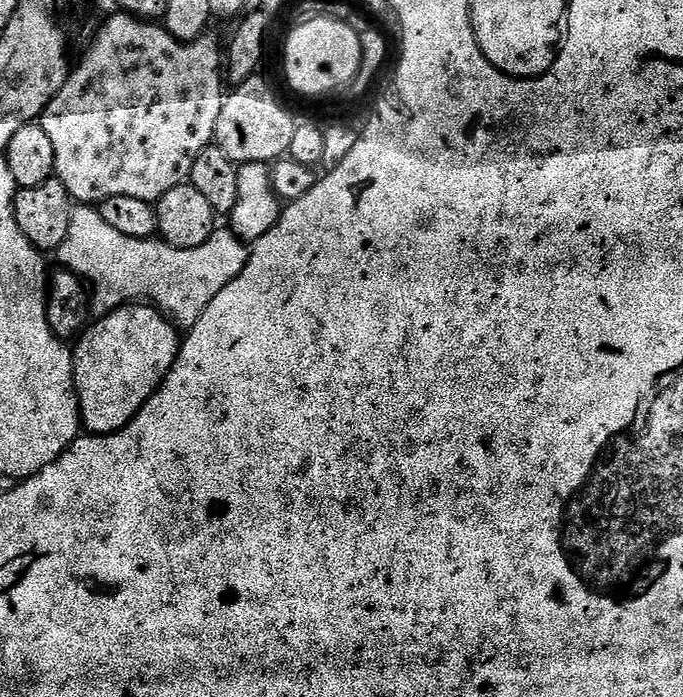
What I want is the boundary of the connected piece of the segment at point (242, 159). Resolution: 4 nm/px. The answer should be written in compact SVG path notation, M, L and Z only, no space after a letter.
M263 75L251 76L235 85L225 95L222 114L218 114L218 126L214 137L215 147L226 154L236 165L267 164L288 156L290 138L294 138L297 121L280 105L272 88L262 78Z

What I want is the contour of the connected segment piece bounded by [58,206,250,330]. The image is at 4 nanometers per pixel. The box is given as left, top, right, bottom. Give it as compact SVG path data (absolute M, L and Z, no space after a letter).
M92 206L73 207L70 218L70 230L66 230L66 242L58 249L58 257L65 269L79 276L81 280L87 282L91 288L90 308L97 317L104 316L107 312L113 312L115 308L120 308L123 304L133 302L147 302L160 309L177 329L187 330L193 328L202 318L206 306L242 274L242 270L248 261L250 248L245 241L239 240L231 230L217 230L212 233L212 237L202 246L194 246L194 250L182 250L169 244L165 244L159 238L143 240L142 238L126 238L114 226L106 223L106 218Z

